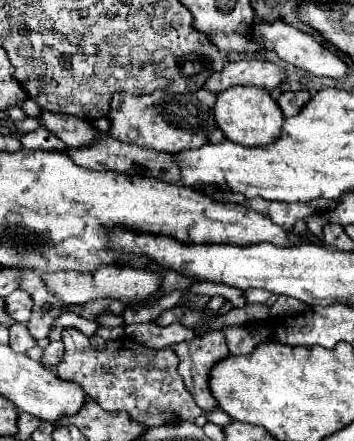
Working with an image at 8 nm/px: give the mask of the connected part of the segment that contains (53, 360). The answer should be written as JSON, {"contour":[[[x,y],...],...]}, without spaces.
{"contour":[[[62,341],[49,342],[49,346],[43,350],[41,364],[47,368],[57,368],[63,360],[63,354],[65,354],[65,346]]]}

